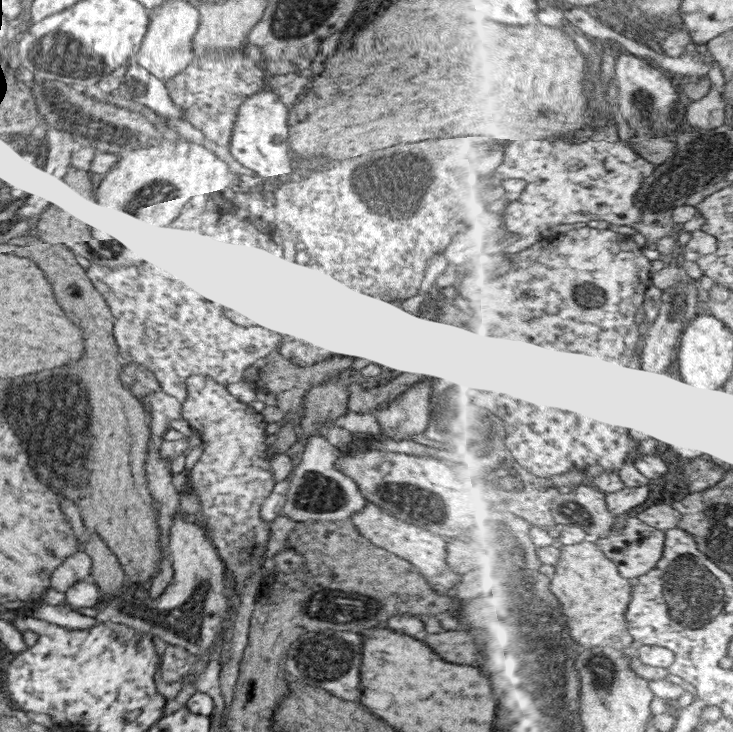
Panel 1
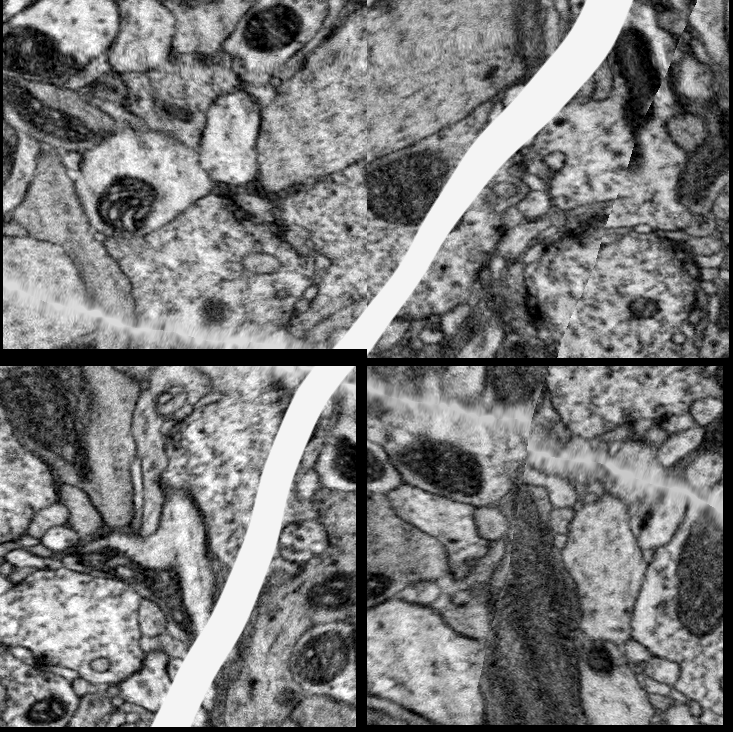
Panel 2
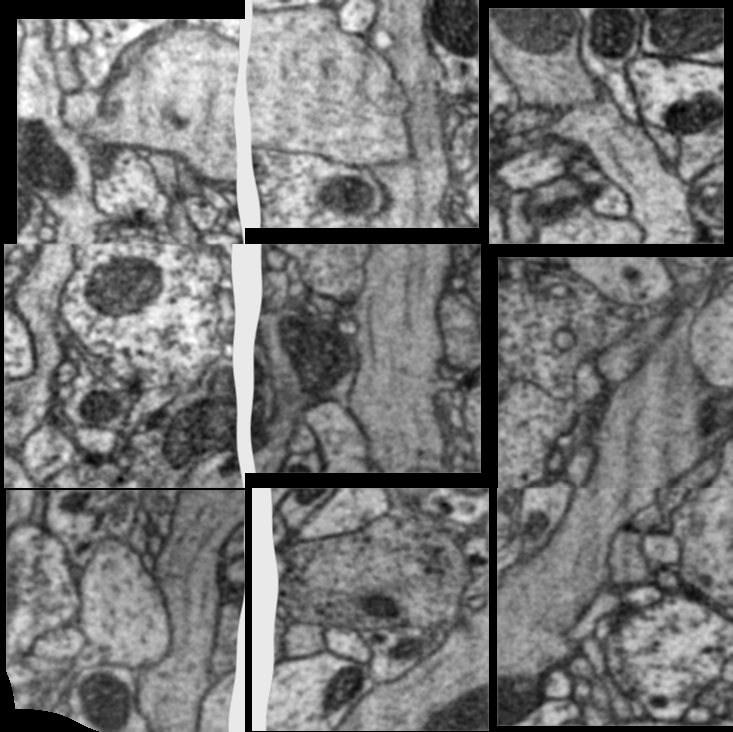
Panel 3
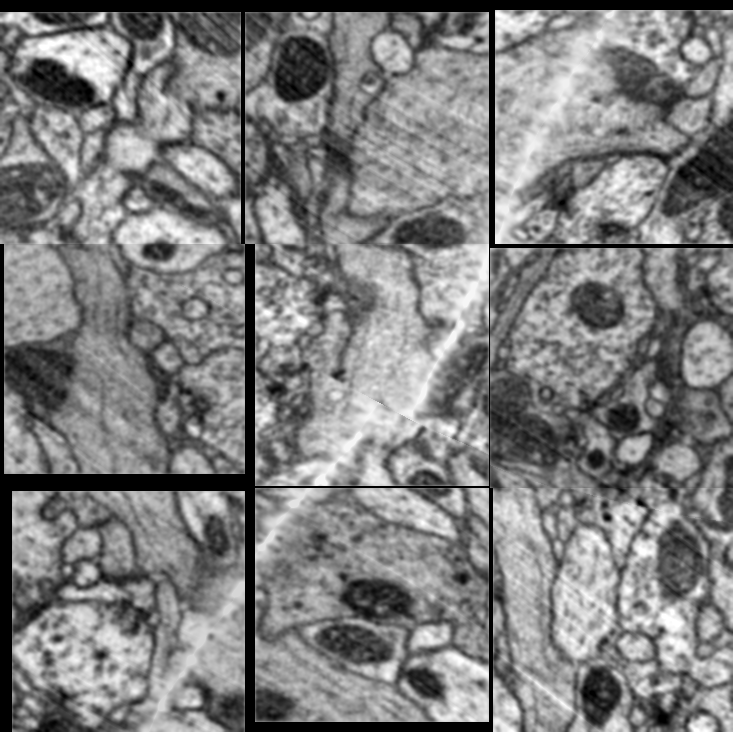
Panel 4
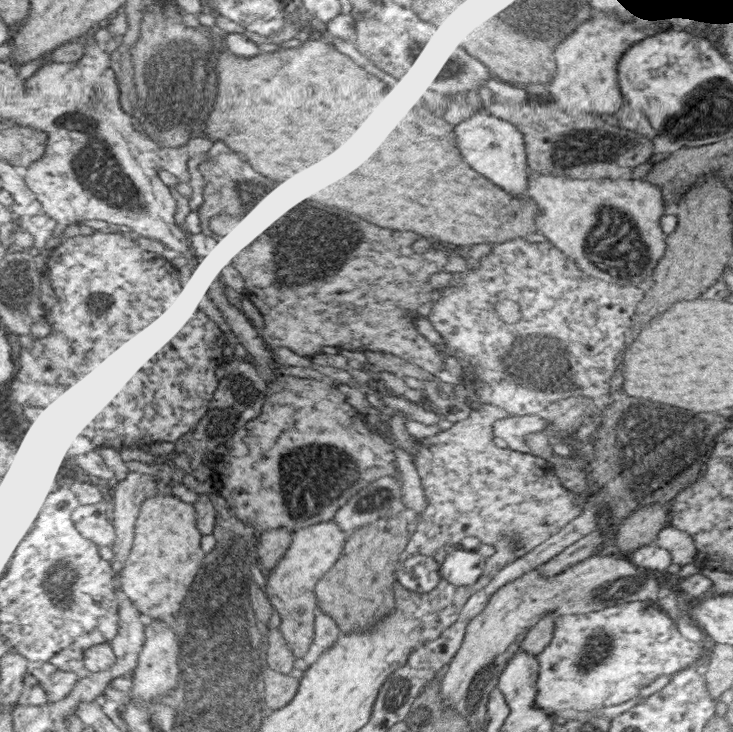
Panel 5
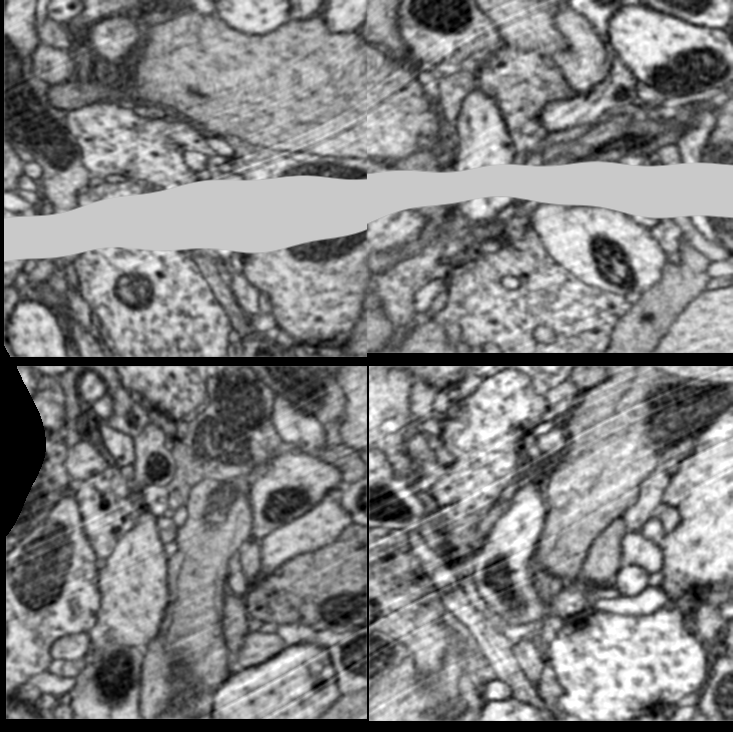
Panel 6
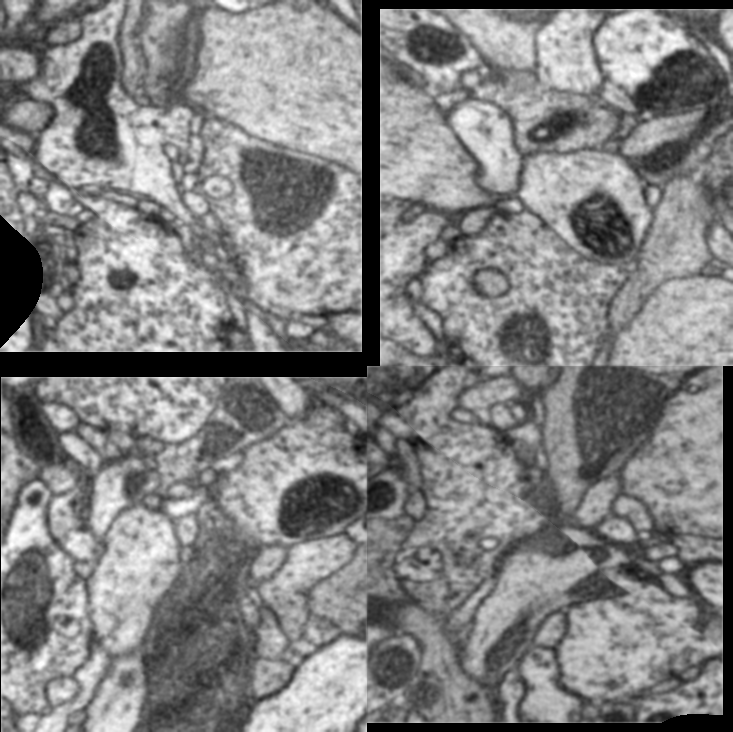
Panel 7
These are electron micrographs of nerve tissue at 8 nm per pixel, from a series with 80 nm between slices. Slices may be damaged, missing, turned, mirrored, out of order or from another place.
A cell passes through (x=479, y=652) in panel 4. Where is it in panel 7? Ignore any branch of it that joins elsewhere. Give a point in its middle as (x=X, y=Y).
(x=271, y=675)

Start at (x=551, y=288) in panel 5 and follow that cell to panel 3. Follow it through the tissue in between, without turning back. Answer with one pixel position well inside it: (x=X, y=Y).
(x=525, y=319)

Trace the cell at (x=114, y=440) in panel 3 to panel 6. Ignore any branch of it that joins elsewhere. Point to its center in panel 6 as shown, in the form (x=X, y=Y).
(x=124, y=450)

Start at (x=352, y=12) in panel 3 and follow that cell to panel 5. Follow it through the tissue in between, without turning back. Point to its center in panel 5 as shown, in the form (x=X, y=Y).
(x=322, y=4)

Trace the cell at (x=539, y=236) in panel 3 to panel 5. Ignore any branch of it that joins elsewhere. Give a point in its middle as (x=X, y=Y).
(x=614, y=232)

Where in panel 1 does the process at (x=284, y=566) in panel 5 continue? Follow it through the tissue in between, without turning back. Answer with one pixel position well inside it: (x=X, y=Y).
(x=423, y=548)

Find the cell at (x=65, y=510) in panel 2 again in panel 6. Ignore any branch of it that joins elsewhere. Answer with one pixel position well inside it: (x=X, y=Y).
(x=636, y=549)

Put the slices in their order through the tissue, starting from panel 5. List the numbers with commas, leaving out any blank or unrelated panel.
5, 7, 2, 1, 6, 4, 3

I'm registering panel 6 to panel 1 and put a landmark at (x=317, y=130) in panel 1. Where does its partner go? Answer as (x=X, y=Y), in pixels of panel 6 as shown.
(x=427, y=130)

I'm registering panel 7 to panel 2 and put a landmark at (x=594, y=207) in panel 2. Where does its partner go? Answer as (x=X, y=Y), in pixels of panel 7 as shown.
(x=140, y=196)

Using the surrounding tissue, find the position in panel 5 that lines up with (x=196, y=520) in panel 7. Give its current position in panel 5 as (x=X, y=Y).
(x=211, y=511)

